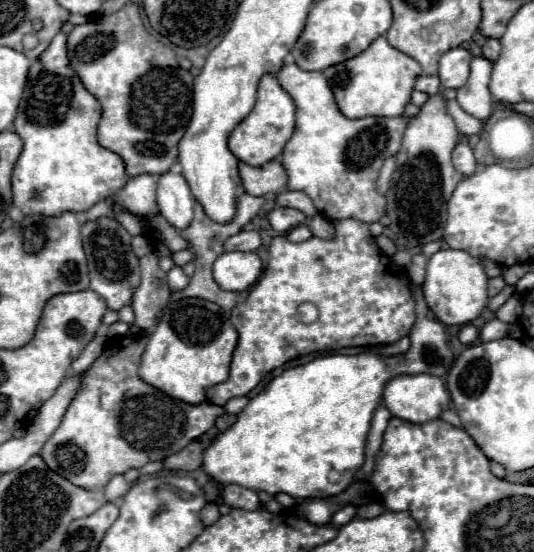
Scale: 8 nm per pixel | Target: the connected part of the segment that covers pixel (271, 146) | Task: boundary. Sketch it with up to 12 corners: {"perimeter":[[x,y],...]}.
{"perimeter":[[273,75],[253,111],[233,129],[231,153],[261,167],[283,153],[293,99]]}

